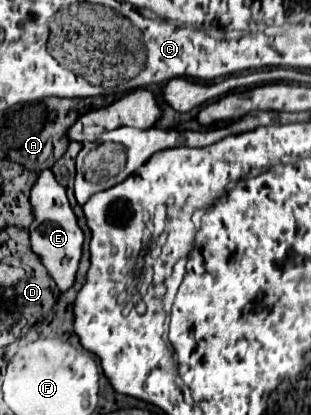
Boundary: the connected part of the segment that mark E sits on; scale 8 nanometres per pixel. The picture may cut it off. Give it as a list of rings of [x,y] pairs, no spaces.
[[[49,169],[39,173],[35,185],[31,187],[29,199],[31,199],[31,213],[33,213],[33,223],[29,225],[31,249],[35,255],[39,255],[41,263],[45,265],[49,277],[55,281],[59,291],[65,291],[75,281],[75,271],[77,271],[77,265],[81,259],[83,231],[77,225],[77,219],[67,201],[65,189],[55,181],[55,177]]]

